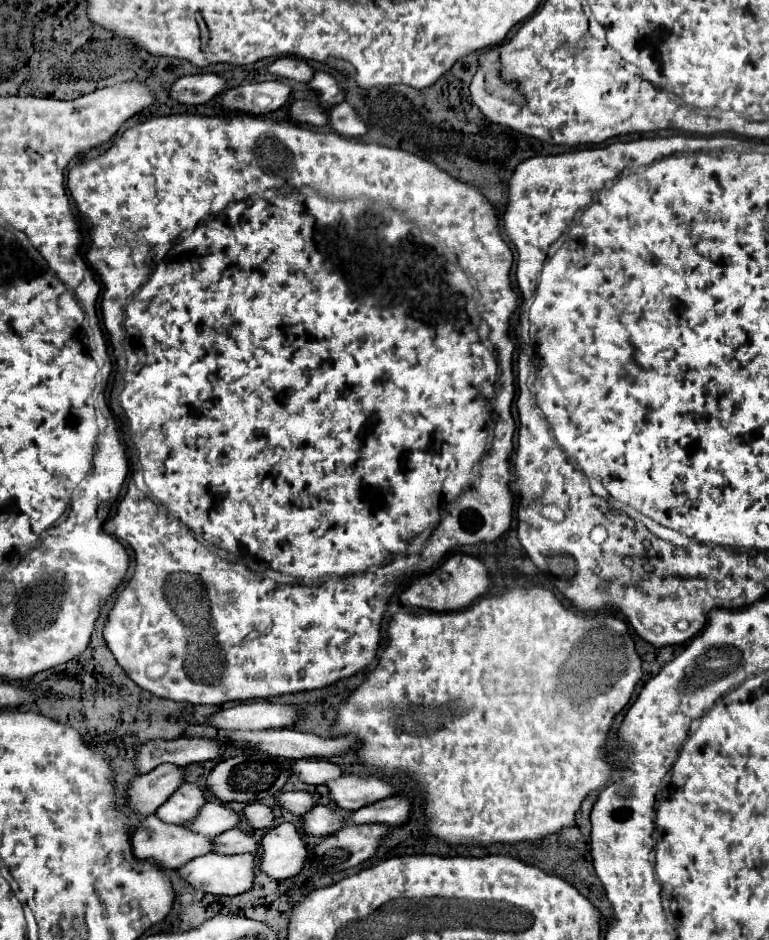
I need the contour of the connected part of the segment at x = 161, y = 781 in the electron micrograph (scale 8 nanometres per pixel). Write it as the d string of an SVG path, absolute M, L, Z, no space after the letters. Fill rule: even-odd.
M162 764L150 774L136 776L126 790L126 808L140 816L154 814L158 806L164 804L168 796L182 784L182 776L182 768L172 764Z

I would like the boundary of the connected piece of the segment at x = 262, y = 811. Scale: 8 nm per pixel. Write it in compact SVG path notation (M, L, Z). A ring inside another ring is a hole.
M248 804L242 810L242 818L256 830L256 828L268 828L274 820L274 814L272 814L272 808L268 808L268 806Z

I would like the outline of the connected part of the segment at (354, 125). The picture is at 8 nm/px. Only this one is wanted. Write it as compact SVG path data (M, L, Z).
M348 102L336 104L328 110L328 124L336 134L346 138L360 138L366 134L366 124Z

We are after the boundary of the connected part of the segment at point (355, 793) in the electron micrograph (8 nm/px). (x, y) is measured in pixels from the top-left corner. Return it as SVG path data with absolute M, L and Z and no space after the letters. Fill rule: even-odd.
M354 774L332 780L332 784L328 784L328 788L330 788L332 802L338 808L350 808L350 810L358 810L362 806L374 804L396 792L394 786L382 778L376 778L376 776L362 778L362 776L354 776Z

